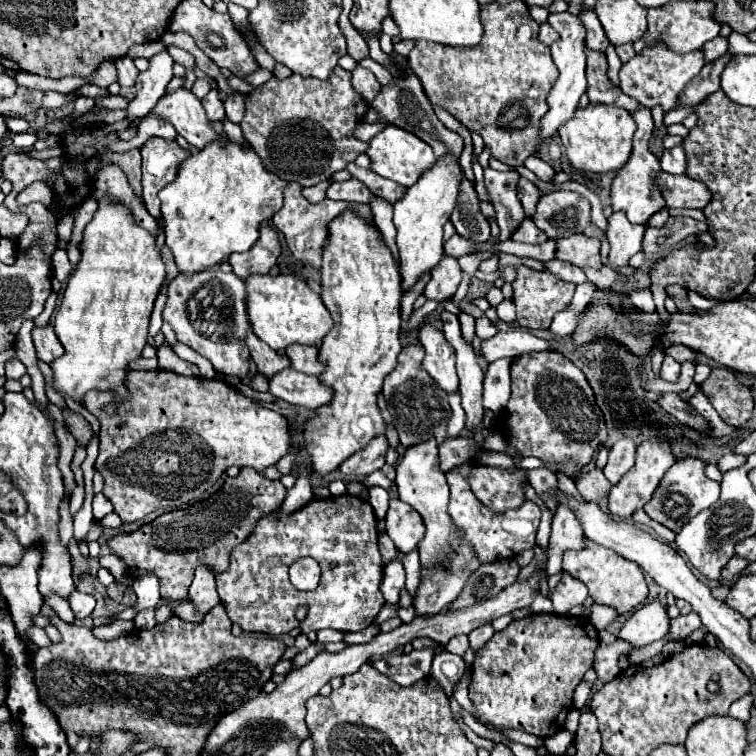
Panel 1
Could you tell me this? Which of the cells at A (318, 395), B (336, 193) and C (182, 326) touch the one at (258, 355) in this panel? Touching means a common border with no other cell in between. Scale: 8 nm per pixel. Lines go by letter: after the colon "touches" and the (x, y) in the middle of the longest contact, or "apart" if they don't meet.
A: touches (278, 372)
B: apart
C: touches (246, 343)

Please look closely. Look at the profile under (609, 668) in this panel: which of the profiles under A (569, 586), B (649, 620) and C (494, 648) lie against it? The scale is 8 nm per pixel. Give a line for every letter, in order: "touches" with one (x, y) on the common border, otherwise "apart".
A: apart
B: touches (625, 642)
C: touches (594, 654)

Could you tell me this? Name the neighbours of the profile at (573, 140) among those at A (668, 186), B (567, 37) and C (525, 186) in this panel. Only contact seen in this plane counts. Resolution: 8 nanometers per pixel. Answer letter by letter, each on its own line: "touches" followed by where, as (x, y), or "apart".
A: apart
B: touches (567, 119)
C: apart

